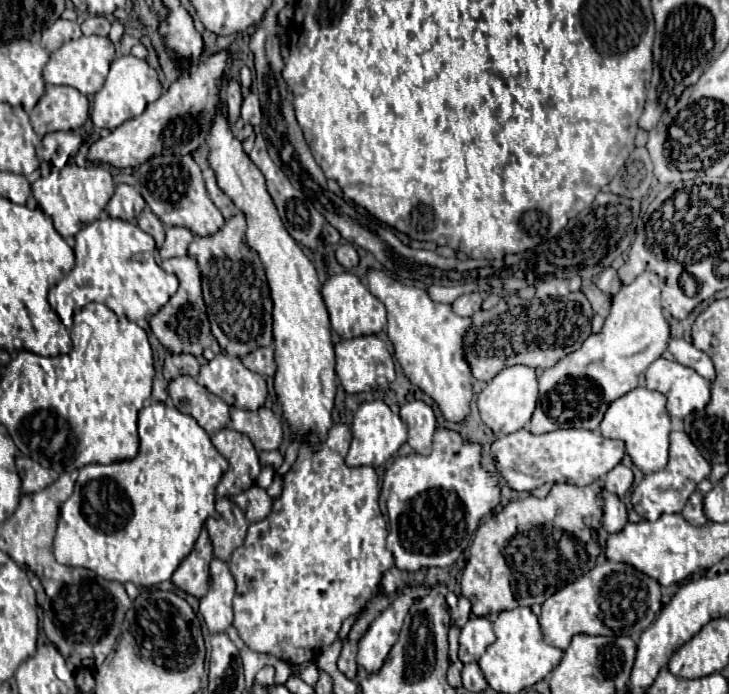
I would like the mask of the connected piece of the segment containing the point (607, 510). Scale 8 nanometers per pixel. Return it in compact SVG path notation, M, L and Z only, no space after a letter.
M602 489L600 491L600 497L604 501L604 515L600 519L602 529L606 529L608 533L620 531L628 523L628 515L626 515L624 501L620 501L618 495L610 493L608 489Z

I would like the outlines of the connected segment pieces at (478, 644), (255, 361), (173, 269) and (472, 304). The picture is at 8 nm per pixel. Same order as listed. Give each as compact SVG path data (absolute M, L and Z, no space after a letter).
M472 615L470 621L462 627L458 637L460 661L462 663L478 661L490 643L494 643L494 631L492 631L490 619Z
M260 347L258 351L252 351L250 355L242 357L242 363L246 369L264 375L264 377L272 377L276 367L274 367L274 349L272 347Z
M176 257L162 263L162 269L166 273L174 273L180 281L178 291L170 297L168 305L164 305L156 315L150 317L150 329L156 335L156 339L168 349L170 353L190 353L194 357L200 357L206 347L212 345L214 337L210 331L210 321L206 315L206 305L202 299L202 287L200 287L200 269L198 263L190 257Z
M464 293L452 303L452 309L460 317L472 317L476 311L480 311L480 305L482 297L478 293Z

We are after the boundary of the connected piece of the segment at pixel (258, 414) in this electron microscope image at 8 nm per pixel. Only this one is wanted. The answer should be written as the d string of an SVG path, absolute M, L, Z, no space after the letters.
M260 407L258 411L232 411L232 427L238 433L250 437L256 451L274 451L282 443L282 421L272 413L272 409Z

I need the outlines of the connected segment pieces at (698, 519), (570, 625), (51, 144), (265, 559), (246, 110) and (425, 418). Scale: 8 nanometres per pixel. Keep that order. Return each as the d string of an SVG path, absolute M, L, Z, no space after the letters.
M694 491L694 495L688 499L686 507L682 509L682 517L692 525L708 523L706 515L704 515L704 509L702 509L702 499L704 499L704 495L700 491Z
M604 561L582 575L578 581L562 587L544 601L540 627L544 641L564 651L570 639L578 633L636 637L638 633L648 629L648 625L652 625L660 609L662 591L656 579L650 579L648 575L626 563Z
M56 131L45 135L41 143L40 150L37 151L39 160L62 169L78 153L82 137L78 131Z
M332 425L332 429L328 431L328 439L320 445L312 445L312 443L304 443L300 453L298 453L298 459L296 463L292 465L292 469L284 475L284 487L282 487L282 495L280 499L274 501L272 505L272 511L266 519L258 521L258 523L252 523L248 527L248 535L244 539L244 543L232 553L232 559L228 561L228 567L236 579L236 595L234 595L234 627L238 631L238 635L242 637L242 641L252 649L252 651L258 651L258 653L270 653L274 657L278 657L280 661L286 661L290 665L302 665L302 663L308 663L308 661L314 661L322 649L326 649L336 637L338 637L338 631L344 623L346 617L358 613L366 601L372 597L372 593L376 591L384 571L388 571L390 567L394 567L394 557L392 553L386 549L386 521L378 509L378 493L380 493L380 487L378 487L378 477L376 477L376 471L372 467L348 467L344 463L344 455L350 447L350 441L352 441L352 435L350 435L350 429L348 425Z
M250 93L244 97L242 109L240 109L240 117L250 123L250 125L258 125L262 121L262 111L260 111L260 103L258 103L258 95Z
M412 401L400 407L400 417L408 425L408 445L414 449L414 453L428 455L436 429L436 417L432 407L424 401Z

